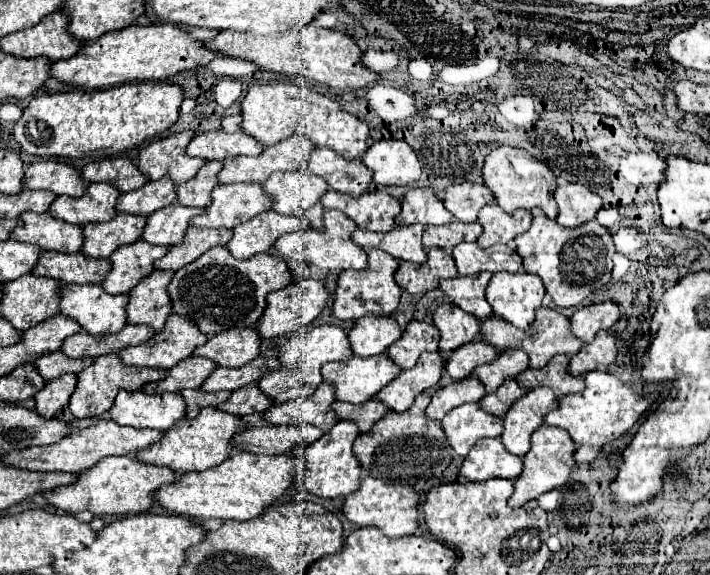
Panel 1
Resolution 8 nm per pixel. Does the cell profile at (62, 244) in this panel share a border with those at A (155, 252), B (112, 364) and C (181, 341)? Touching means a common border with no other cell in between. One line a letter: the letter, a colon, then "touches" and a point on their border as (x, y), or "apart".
A: apart
B: apart
C: apart

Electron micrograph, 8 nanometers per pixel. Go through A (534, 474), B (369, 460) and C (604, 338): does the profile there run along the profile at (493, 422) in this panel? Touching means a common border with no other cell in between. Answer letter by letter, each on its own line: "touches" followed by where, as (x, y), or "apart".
A: apart
B: touches (447, 439)
C: apart

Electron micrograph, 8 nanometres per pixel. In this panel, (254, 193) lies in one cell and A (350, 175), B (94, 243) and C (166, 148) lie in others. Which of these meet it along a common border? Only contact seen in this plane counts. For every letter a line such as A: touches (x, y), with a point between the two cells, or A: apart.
A: apart
B: apart
C: apart

